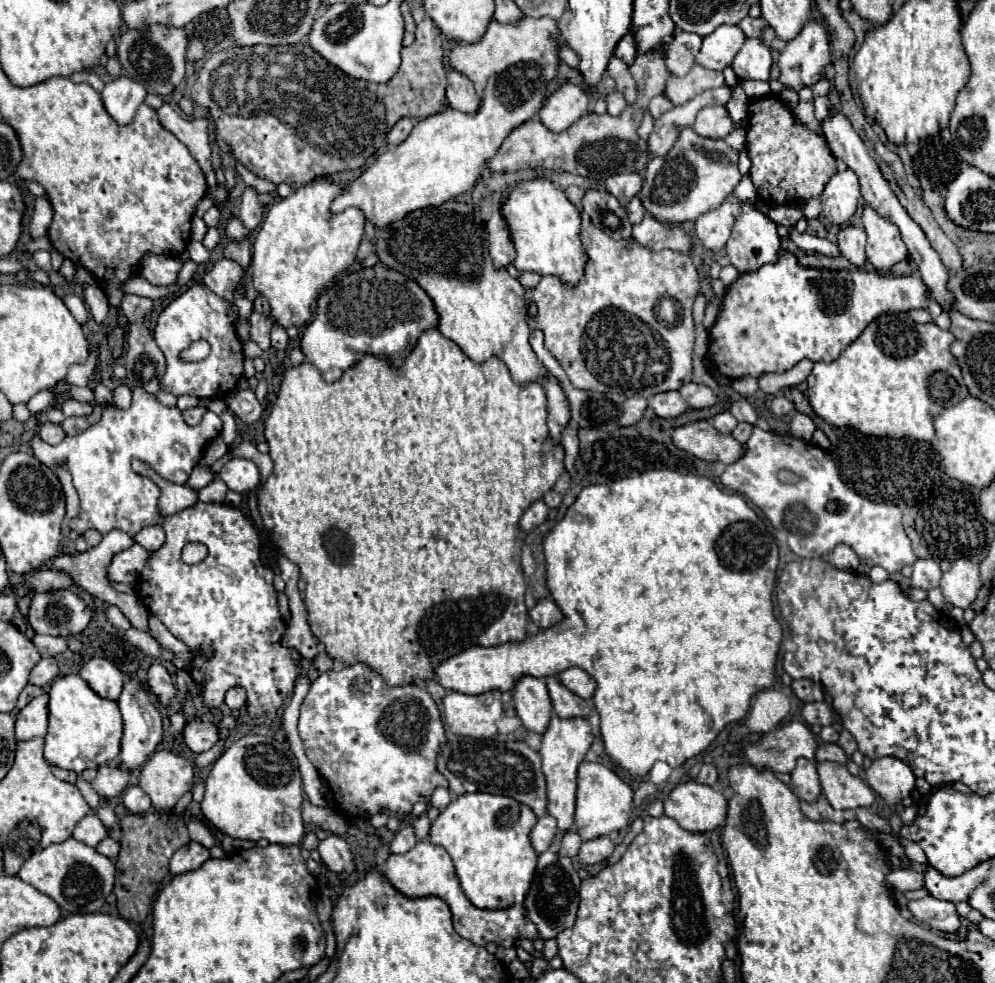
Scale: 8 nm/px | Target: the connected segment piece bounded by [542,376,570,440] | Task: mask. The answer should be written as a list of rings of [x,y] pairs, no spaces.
[[[548,376],[546,380],[542,380],[542,386],[544,386],[546,396],[548,396],[548,428],[550,428],[550,436],[554,440],[560,440],[562,428],[570,422],[568,400],[564,396],[564,390],[560,388],[560,382],[554,376]]]

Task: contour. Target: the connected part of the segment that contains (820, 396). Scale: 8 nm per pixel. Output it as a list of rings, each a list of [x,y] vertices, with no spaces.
[[[884,314],[876,318],[866,330],[852,342],[834,362],[816,362],[808,376],[808,402],[812,410],[836,428],[854,428],[864,436],[886,438],[914,438],[934,440],[934,418],[950,406],[956,406],[968,396],[964,388],[960,366],[950,354],[954,336],[950,330],[942,330],[936,324],[916,324],[906,314]]]

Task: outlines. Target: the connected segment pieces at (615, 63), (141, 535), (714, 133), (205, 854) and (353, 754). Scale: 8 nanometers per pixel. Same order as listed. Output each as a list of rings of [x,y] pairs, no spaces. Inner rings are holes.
[[[614,56],[608,64],[608,74],[612,74],[612,78],[616,82],[616,88],[624,94],[626,102],[632,104],[636,100],[636,82],[634,82],[628,66],[620,58]]]
[[[148,526],[148,528],[142,528],[136,536],[134,536],[134,542],[148,548],[150,552],[156,552],[156,548],[160,548],[160,544],[164,544],[164,530],[162,526]]]
[[[708,106],[698,112],[692,130],[704,138],[726,138],[732,132],[732,118],[724,106]]]
[[[190,842],[188,846],[174,852],[174,856],[170,860],[170,874],[178,876],[178,874],[192,872],[192,870],[200,868],[208,858],[210,858],[208,848],[204,848],[202,844]]]
[[[354,664],[354,666],[344,666],[340,672],[326,672],[322,676],[318,676],[318,680],[312,682],[310,690],[308,690],[308,696],[304,698],[302,706],[300,706],[300,722],[298,722],[298,732],[300,732],[300,738],[304,742],[304,750],[306,750],[306,756],[308,760],[314,764],[314,768],[318,770],[318,774],[326,780],[328,788],[330,788],[330,796],[332,796],[332,806],[336,812],[344,814],[346,818],[352,818],[352,816],[374,816],[378,814],[380,810],[390,810],[390,812],[402,812],[402,814],[410,814],[412,806],[416,802],[430,802],[430,796],[436,788],[444,786],[448,788],[448,780],[438,772],[436,768],[436,760],[438,760],[438,754],[442,750],[442,746],[446,744],[446,732],[444,732],[444,724],[442,724],[442,716],[440,716],[440,710],[436,706],[436,702],[432,700],[432,696],[428,694],[426,688],[420,688],[416,684],[410,684],[410,686],[386,686],[382,676],[374,670],[370,670],[368,666],[364,664]]]

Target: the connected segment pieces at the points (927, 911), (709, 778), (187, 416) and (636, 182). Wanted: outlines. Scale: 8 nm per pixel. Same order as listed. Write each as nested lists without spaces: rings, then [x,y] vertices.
[[[926,896],[922,900],[908,902],[908,908],[918,922],[930,924],[932,928],[936,928],[940,932],[956,934],[962,928],[960,916],[958,916],[956,906],[952,902],[936,900],[934,896]]]
[[[704,764],[700,768],[700,772],[698,772],[698,778],[696,778],[696,782],[708,784],[708,786],[714,786],[716,780],[718,780],[718,772],[716,772],[716,768],[712,764]]]
[[[194,406],[194,408],[190,408],[190,410],[184,410],[184,420],[186,420],[186,424],[196,426],[196,424],[202,420],[204,412],[206,412],[206,408],[202,408],[202,406]]]
[[[636,172],[630,174],[614,174],[606,178],[606,190],[616,196],[620,202],[630,202],[642,188],[642,178]]]

